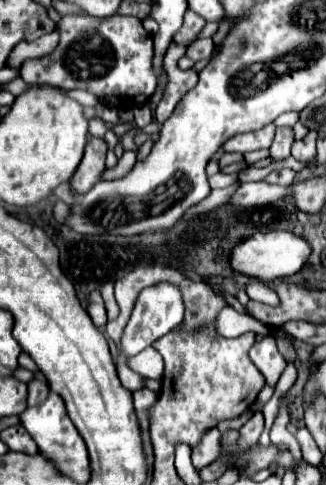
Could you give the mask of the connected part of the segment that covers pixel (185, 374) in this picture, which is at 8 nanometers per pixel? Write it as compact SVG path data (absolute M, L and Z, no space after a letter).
M142 266L128 272L122 280L114 282L120 316L112 322L112 326L120 326L124 318L130 318L128 298L136 298L140 290L160 282L172 282L174 286L180 286L184 308L186 308L182 326L188 326L188 334L176 334L172 330L170 334L154 342L154 348L162 354L166 368L164 368L158 400L148 408L148 416L150 416L150 422L164 422L164 430L172 434L174 450L178 444L188 444L190 448L196 448L208 428L212 430L216 428L218 422L236 418L242 412L250 410L258 392L264 388L266 382L262 374L254 368L254 364L248 358L248 350L256 342L256 334L242 334L234 340L212 338L212 334L200 334L198 328L206 320L212 322L212 318L216 318L216 314L224 306L228 306L228 302L210 284L194 282L182 272L166 266Z

